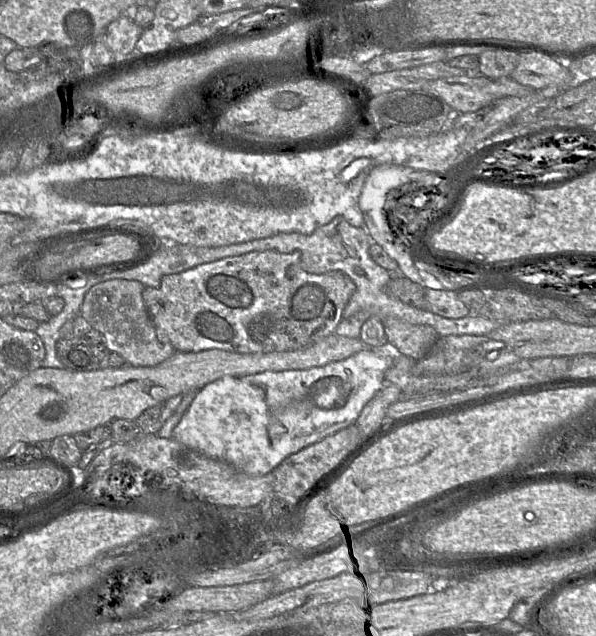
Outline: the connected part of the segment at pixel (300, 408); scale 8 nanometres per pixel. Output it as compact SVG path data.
M389 344L383 347L369 347L369 349L360 351L344 360L328 363L320 367L312 367L304 370L288 371L265 371L247 376L225 376L205 385L197 394L187 412L182 417L179 424L173 431L173 438L186 445L188 448L196 450L210 458L224 461L236 470L246 473L250 476L263 476L272 472L289 455L300 451L301 449L322 440L323 438L355 424L357 418L365 405L381 389L384 382L386 370L393 365L393 355L400 354Z

